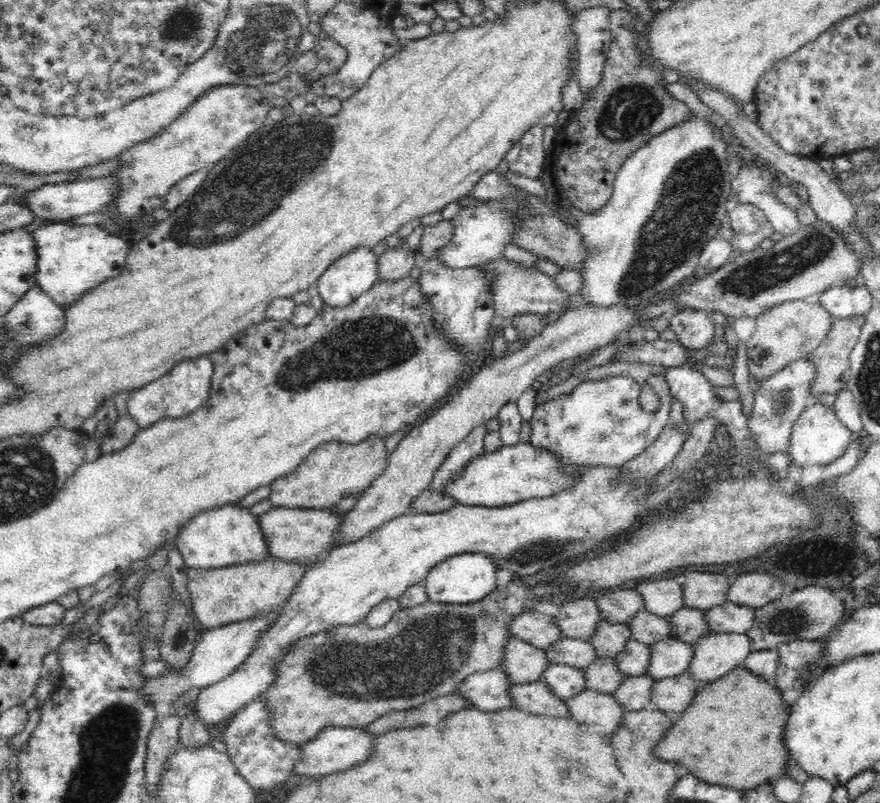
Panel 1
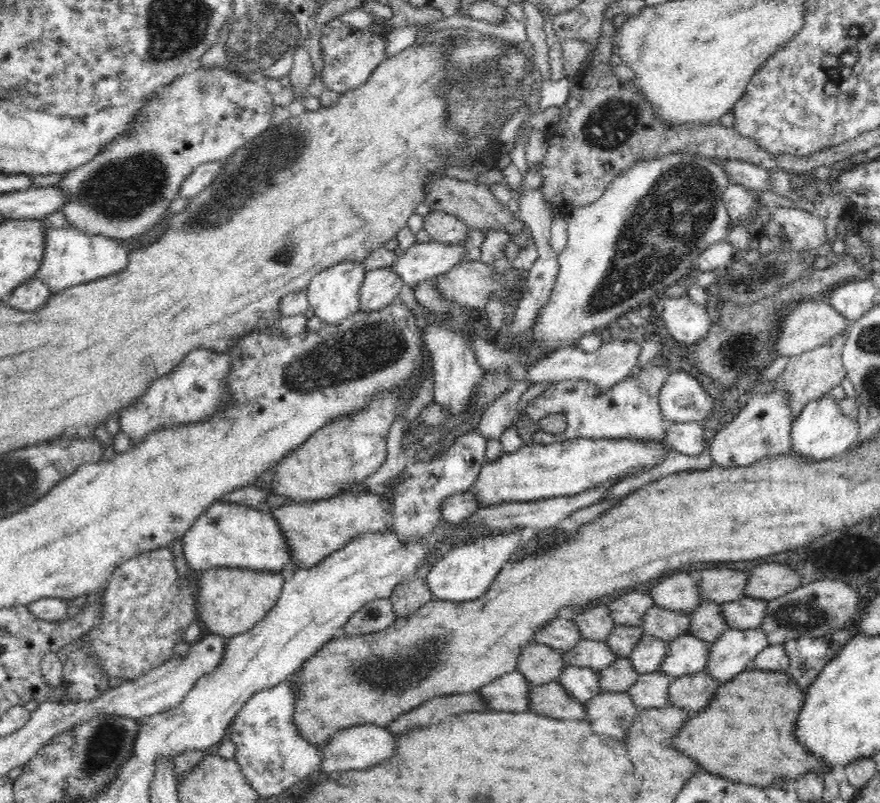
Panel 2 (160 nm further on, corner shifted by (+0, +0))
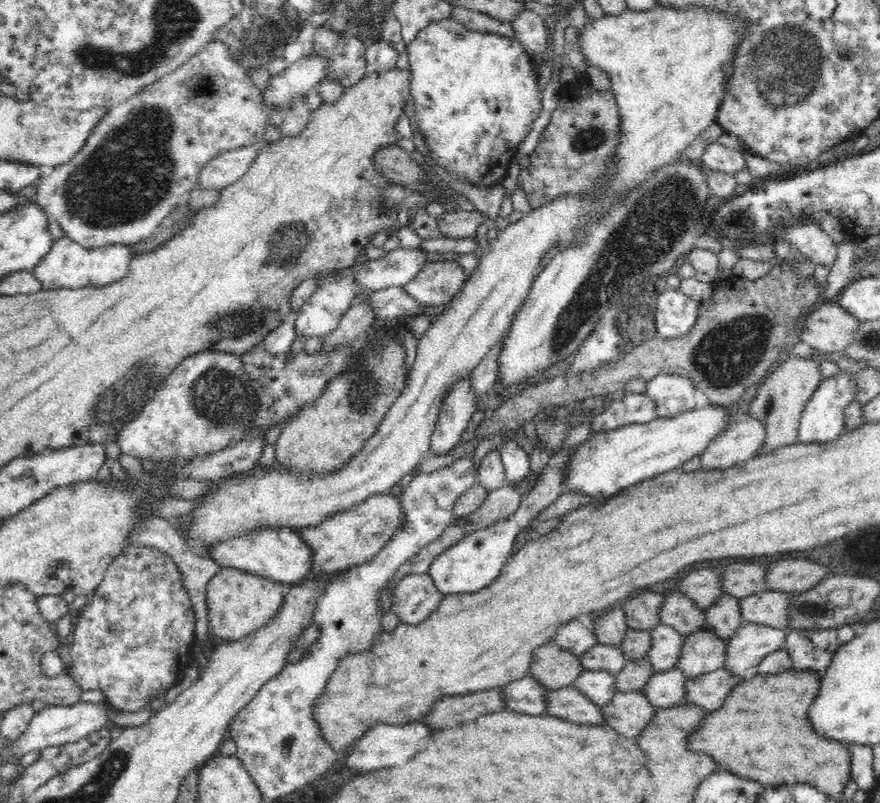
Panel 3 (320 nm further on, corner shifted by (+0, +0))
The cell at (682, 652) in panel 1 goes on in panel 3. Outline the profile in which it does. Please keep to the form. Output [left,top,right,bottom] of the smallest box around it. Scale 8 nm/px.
[676,630,727,678]

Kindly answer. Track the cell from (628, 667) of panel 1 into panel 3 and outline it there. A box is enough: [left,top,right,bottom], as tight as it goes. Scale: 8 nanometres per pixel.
[646,624,687,672]

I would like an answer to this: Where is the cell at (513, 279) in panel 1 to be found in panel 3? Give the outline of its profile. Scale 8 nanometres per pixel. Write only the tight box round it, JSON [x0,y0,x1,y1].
[403,261,467,308]

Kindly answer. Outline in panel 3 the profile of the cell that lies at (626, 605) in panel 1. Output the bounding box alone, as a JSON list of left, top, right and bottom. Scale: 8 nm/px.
[621,592,666,632]

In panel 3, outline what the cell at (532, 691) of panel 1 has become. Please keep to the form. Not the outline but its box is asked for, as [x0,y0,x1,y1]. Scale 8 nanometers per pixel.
[546,686,603,724]

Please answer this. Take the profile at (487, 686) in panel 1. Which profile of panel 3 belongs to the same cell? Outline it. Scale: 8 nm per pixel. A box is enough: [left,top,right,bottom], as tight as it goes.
[502,674,547,716]

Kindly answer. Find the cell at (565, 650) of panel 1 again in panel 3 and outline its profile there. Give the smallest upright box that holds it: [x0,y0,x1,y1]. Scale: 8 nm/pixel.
[580,644,626,675]

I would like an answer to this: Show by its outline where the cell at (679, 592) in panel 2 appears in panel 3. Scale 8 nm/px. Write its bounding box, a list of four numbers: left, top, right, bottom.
[675,568,723,611]

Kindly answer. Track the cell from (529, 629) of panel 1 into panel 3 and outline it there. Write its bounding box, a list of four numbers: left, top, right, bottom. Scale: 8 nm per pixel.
[553,619,599,657]

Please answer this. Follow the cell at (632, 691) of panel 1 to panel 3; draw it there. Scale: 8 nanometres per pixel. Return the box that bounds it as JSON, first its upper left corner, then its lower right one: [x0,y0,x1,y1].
[641,667,689,709]

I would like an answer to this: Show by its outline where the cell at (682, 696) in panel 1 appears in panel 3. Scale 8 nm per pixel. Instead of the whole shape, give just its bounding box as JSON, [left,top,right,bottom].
[686,667,742,712]

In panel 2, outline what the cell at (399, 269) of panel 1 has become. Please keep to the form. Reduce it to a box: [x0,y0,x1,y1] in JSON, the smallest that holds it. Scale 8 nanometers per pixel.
[358,266,402,313]

